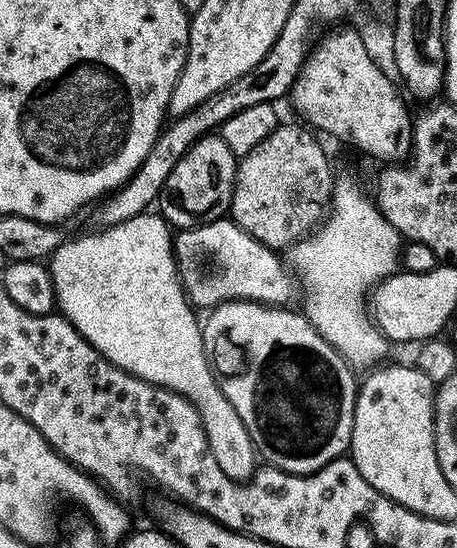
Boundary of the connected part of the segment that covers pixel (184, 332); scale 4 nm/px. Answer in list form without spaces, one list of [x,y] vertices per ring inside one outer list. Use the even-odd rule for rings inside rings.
[[[145,213],[130,217],[130,221],[93,232],[93,235],[80,235],[77,239],[65,238],[60,248],[50,256],[59,314],[70,320],[74,329],[78,329],[78,333],[82,333],[82,337],[86,337],[86,341],[90,341],[90,345],[102,353],[102,357],[123,371],[129,371],[131,375],[137,375],[155,387],[164,387],[185,395],[196,406],[200,420],[204,422],[210,453],[214,453],[218,469],[222,469],[222,473],[226,473],[226,477],[236,483],[247,484],[258,470],[258,452],[246,425],[242,425],[242,417],[238,417],[234,405],[230,405],[230,401],[220,391],[220,384],[208,364],[201,320],[196,320],[197,312],[188,302],[176,271],[174,235],[168,222],[159,213]]]

